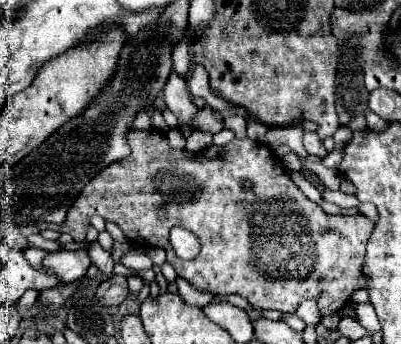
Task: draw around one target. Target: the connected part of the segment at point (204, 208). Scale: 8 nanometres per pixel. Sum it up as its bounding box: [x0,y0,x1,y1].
[49,129,375,315]

